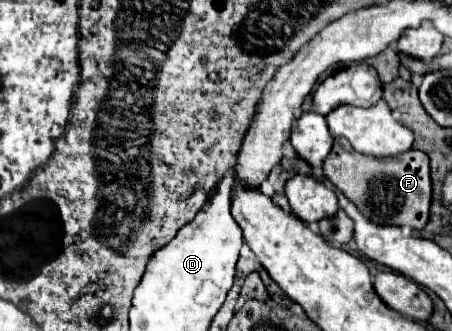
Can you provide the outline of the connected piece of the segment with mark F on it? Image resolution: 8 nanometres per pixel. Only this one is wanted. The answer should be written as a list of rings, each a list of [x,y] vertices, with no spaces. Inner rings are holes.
[[[339,137],[323,161],[323,175],[377,225],[407,225],[411,229],[423,229],[429,221],[431,177],[429,157],[423,151],[411,149],[395,157],[367,157],[357,153],[347,139]]]

